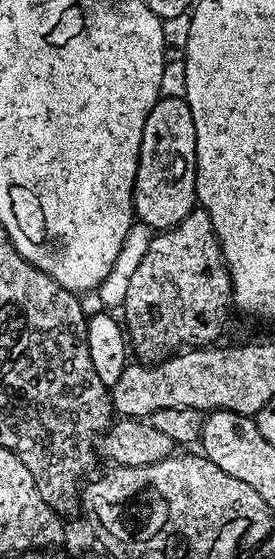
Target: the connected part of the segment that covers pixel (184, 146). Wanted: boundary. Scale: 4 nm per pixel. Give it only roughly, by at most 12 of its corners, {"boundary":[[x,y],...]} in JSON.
{"boundary":[[190,105],[144,122],[132,205],[159,233],[197,206]]}

